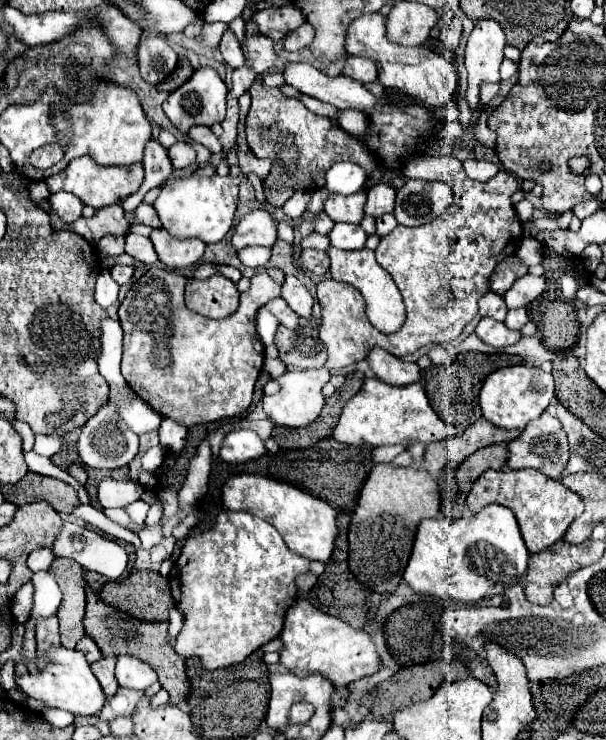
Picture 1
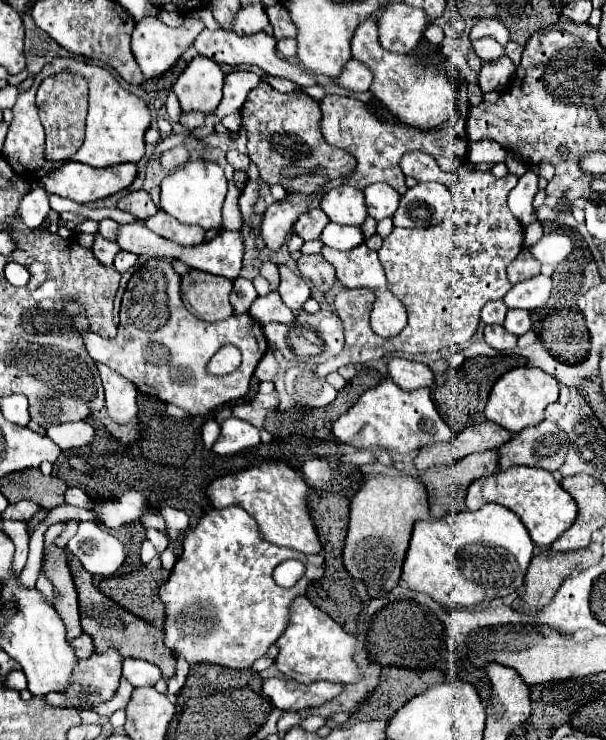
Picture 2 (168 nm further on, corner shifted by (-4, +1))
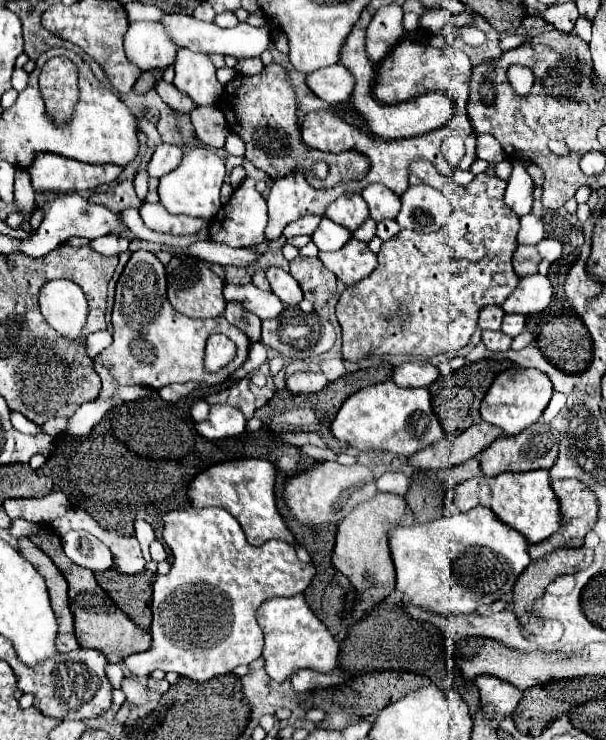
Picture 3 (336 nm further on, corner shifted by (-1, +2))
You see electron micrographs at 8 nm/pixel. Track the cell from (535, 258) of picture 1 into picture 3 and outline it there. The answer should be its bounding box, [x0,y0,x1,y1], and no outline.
[538,239,562,261]

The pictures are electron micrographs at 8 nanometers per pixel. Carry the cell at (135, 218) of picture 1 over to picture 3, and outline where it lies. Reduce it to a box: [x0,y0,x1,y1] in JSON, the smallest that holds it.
[90,181,140,213]

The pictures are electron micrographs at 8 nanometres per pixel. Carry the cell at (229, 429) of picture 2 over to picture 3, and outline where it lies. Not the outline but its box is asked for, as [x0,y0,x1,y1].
[196,405,246,439]

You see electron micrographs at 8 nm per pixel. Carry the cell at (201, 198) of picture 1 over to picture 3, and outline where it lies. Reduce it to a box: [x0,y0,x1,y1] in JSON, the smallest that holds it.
[158,147,224,219]

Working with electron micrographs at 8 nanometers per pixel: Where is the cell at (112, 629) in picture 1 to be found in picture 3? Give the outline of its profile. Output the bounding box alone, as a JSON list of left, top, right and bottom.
[30,523,150,663]

